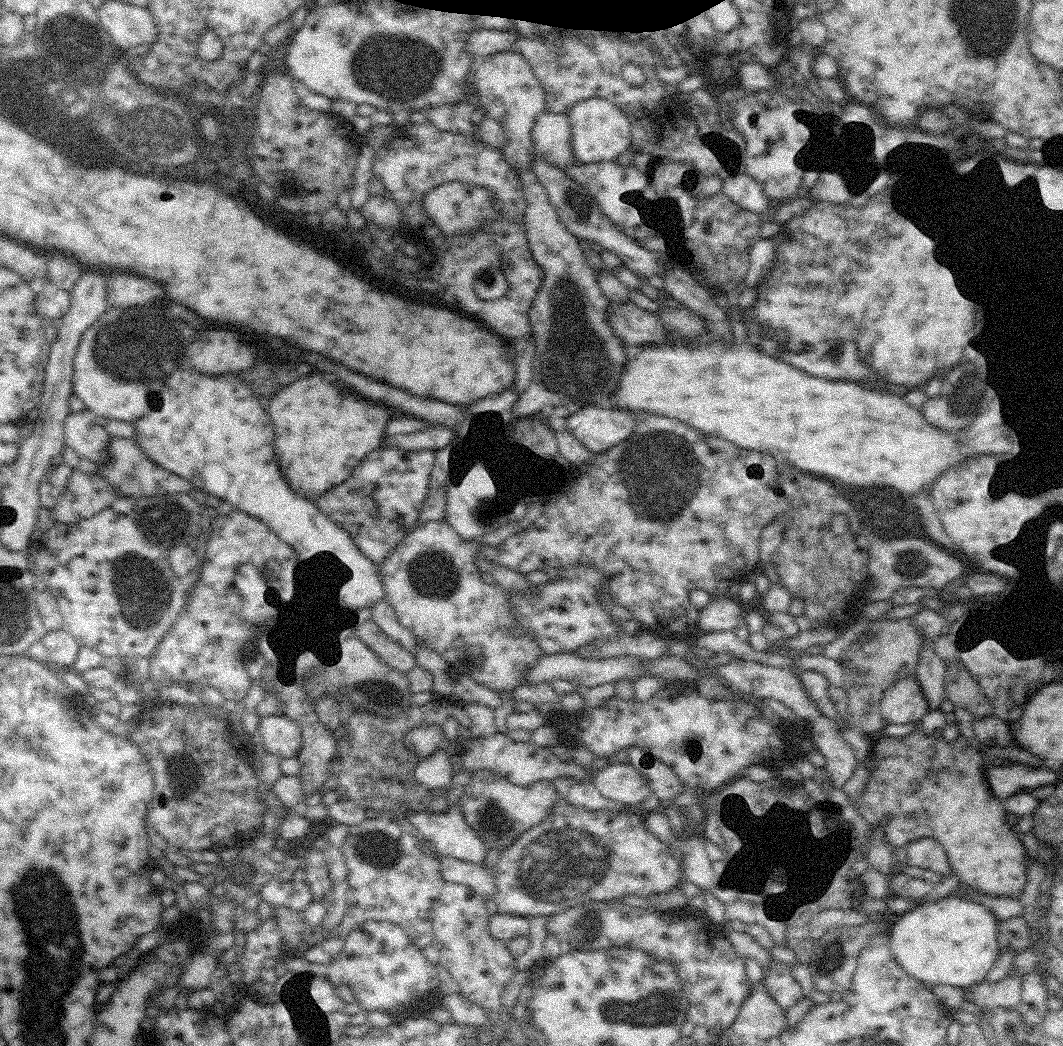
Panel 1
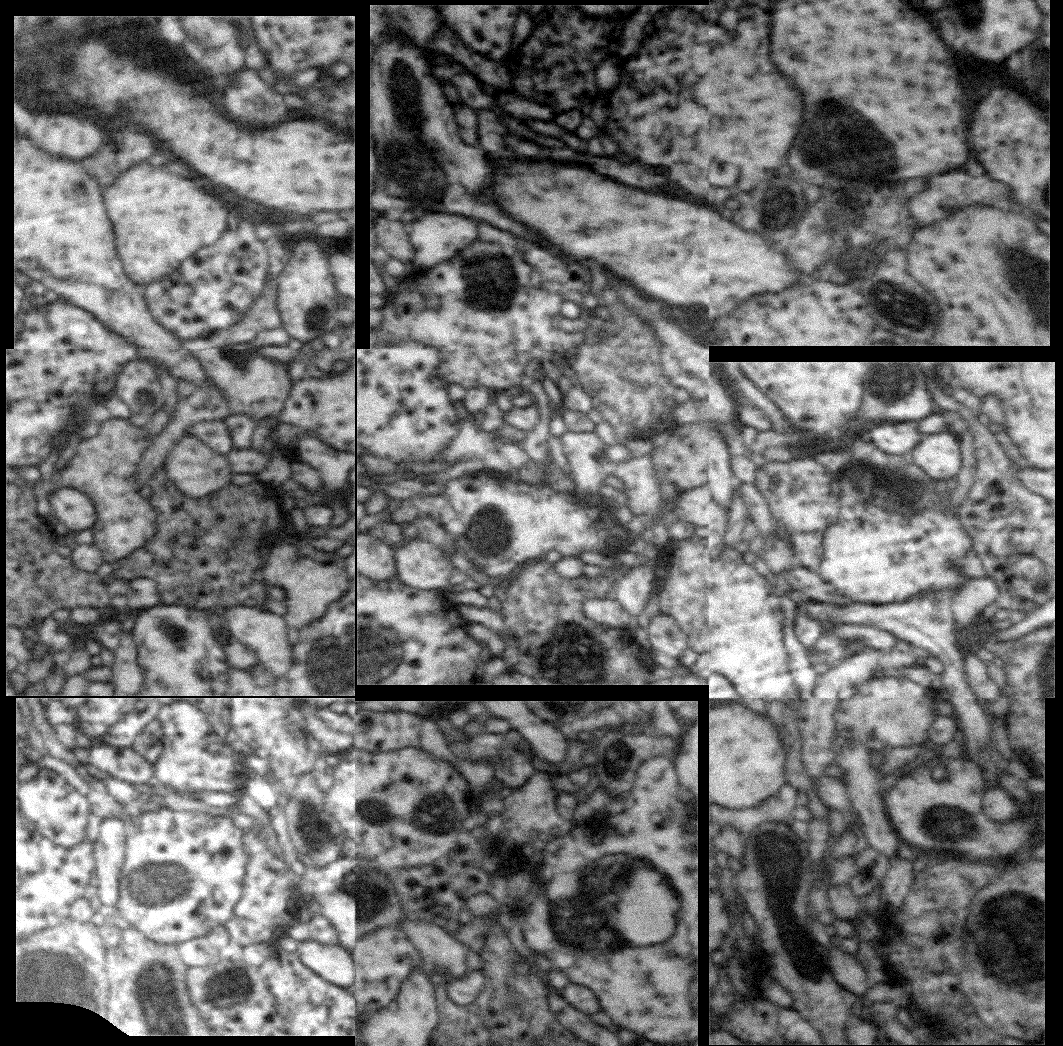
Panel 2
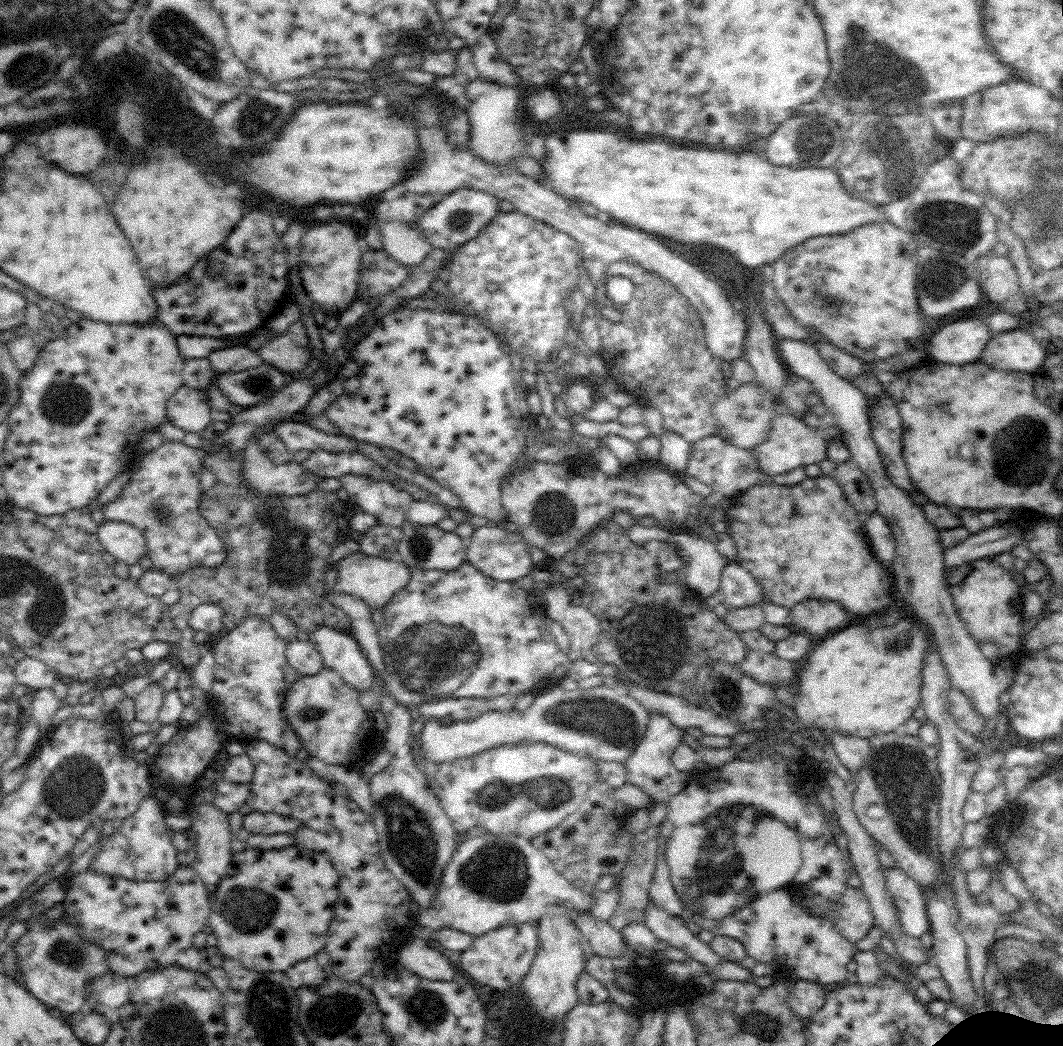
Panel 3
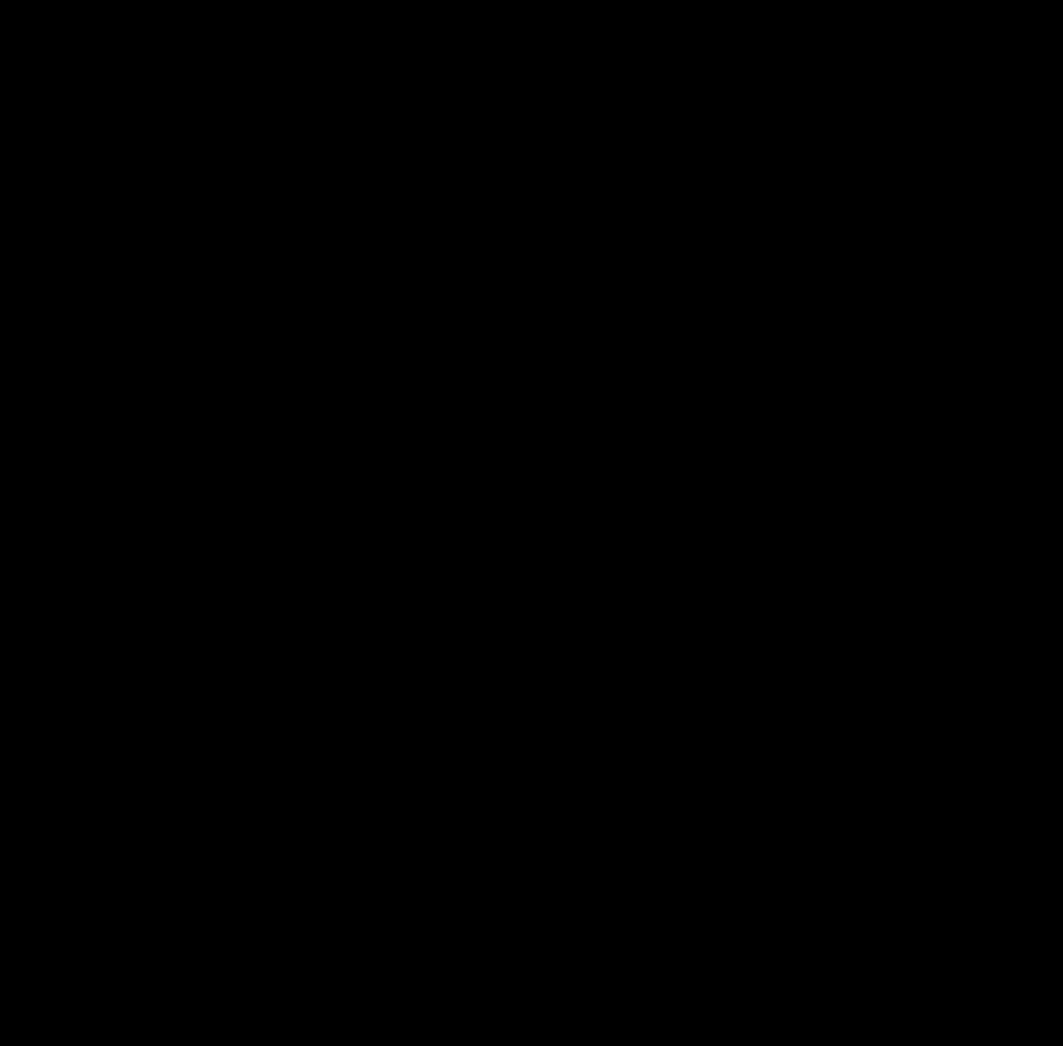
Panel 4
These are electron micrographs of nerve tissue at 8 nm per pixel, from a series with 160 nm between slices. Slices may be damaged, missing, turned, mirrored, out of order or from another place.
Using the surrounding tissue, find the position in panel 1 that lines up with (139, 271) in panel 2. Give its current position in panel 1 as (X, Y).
(310, 466)

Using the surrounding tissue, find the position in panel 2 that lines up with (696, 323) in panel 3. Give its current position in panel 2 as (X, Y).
(657, 354)

